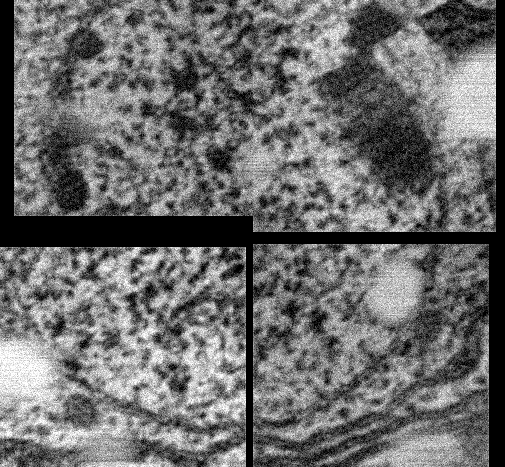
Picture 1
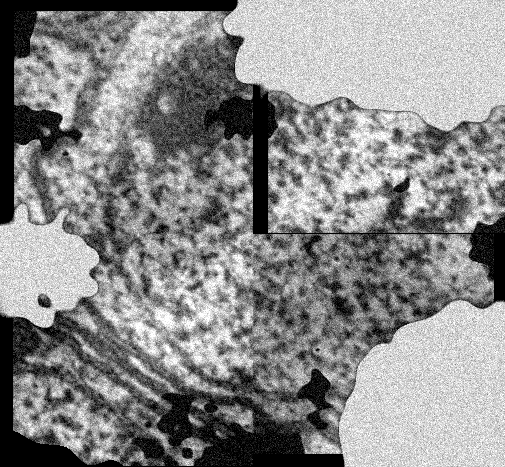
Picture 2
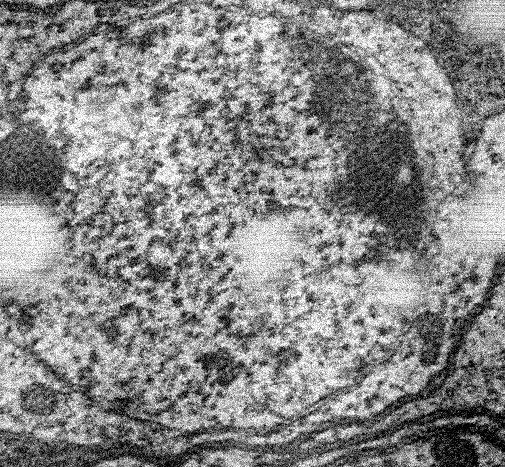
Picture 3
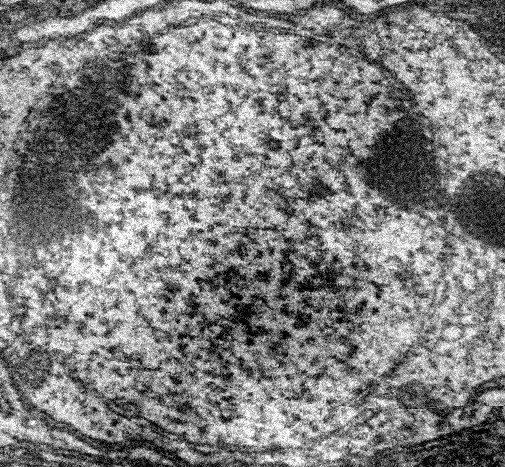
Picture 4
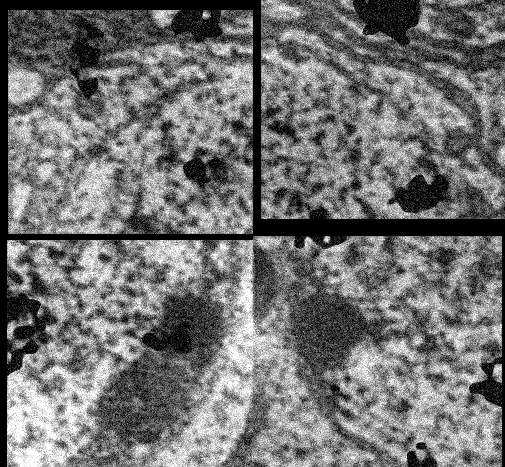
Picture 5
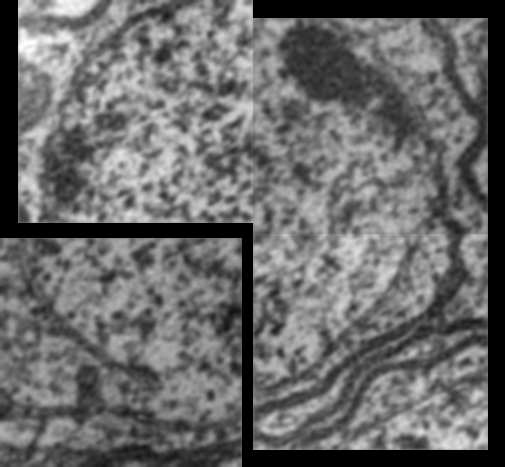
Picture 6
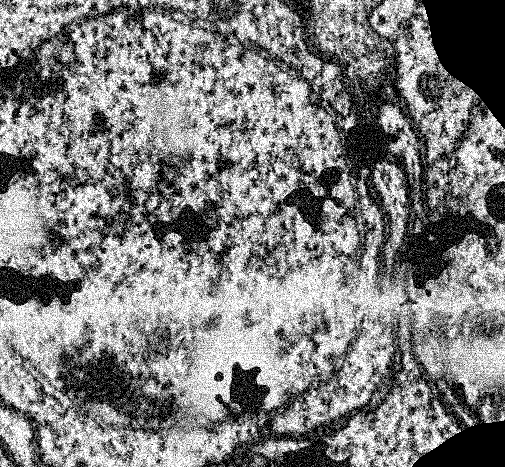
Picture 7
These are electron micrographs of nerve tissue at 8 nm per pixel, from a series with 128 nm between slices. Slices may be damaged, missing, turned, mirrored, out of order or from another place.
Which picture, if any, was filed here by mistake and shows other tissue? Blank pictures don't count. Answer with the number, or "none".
none

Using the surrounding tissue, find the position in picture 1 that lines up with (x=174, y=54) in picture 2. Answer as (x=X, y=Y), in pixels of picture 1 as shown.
(x=413, y=97)

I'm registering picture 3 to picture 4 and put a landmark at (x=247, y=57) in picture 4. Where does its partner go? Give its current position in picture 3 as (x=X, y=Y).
(x=170, y=45)

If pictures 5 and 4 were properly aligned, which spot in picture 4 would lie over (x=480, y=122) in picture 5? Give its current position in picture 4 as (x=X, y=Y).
(x=16, y=387)

